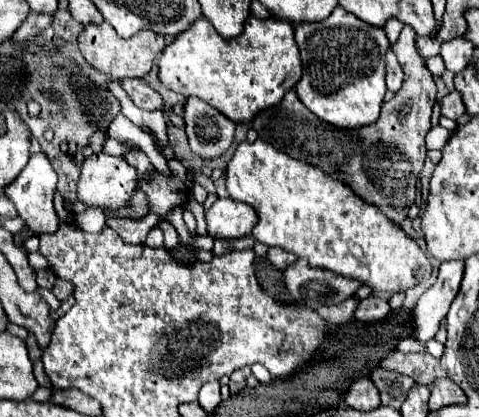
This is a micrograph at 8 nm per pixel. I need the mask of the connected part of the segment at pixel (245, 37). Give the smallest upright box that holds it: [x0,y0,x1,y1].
[158,17,302,123]

